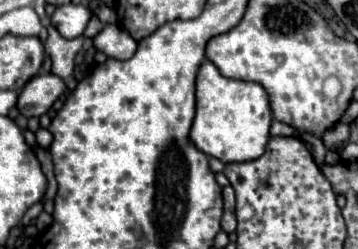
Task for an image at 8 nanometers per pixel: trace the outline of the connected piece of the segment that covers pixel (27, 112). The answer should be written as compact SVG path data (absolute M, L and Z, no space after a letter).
M38 74L20 90L16 108L26 118L42 116L54 104L54 100L64 92L64 88L66 86L62 78L54 74Z

